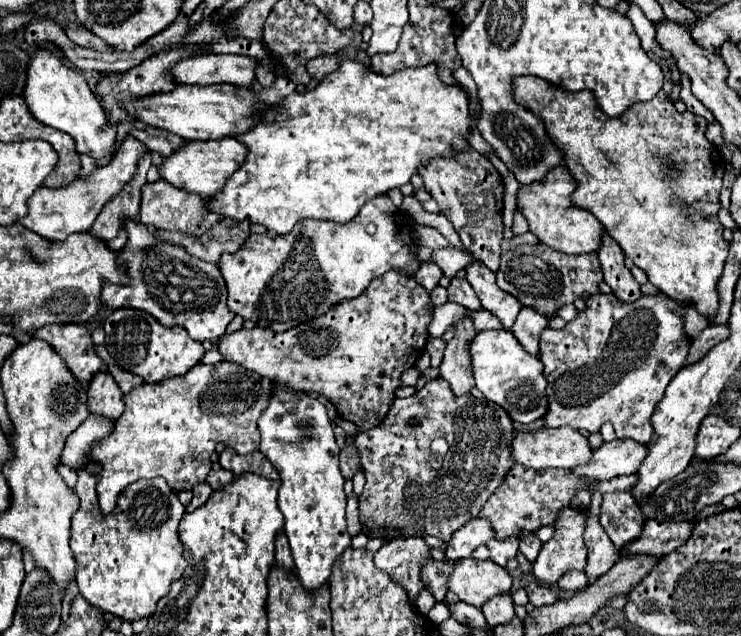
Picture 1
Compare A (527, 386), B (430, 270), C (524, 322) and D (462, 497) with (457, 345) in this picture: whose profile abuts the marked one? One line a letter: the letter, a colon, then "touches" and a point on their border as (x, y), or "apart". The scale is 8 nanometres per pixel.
A: touches (470, 360)
B: apart
C: apart
D: touches (452, 389)

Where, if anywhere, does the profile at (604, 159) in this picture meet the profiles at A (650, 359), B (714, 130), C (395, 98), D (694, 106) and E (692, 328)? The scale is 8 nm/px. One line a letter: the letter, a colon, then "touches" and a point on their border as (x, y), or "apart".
A: touches (673, 299)
B: touches (708, 138)
C: apart
D: touches (697, 115)
E: touches (699, 313)

